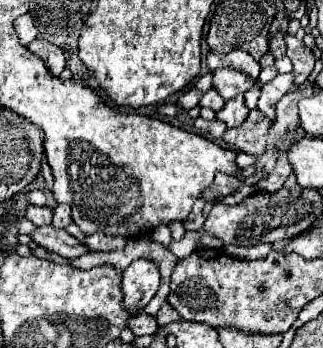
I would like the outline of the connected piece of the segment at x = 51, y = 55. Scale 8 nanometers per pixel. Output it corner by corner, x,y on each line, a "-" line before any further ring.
35,38
27,48
29,50
37,50
37,56
41,60
45,60
45,66
49,68
49,72
53,76
59,76
63,72
63,68
65,68
65,54
63,54
63,50
59,46
51,44
47,40
37,40

